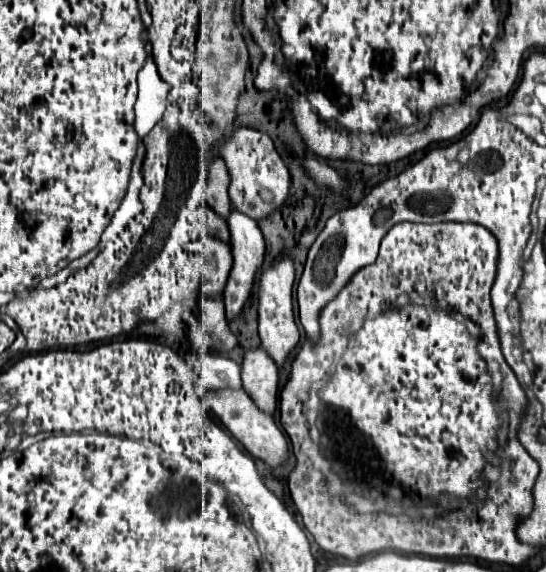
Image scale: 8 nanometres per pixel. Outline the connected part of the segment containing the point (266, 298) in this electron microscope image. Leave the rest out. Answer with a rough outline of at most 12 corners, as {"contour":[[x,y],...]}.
{"contour":[[289,257],[259,277],[259,337],[277,365],[299,343]]}

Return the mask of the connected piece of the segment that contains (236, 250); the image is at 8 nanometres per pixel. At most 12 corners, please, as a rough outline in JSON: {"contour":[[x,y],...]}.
{"contour":[[229,213],[233,267],[223,301],[227,319],[241,313],[265,243],[257,221]]}

